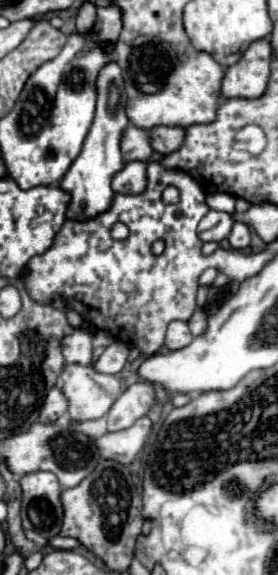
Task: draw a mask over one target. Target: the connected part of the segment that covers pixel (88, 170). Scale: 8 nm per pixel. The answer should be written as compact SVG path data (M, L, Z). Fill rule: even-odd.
M108 61L100 69L96 79L96 115L92 127L84 139L80 155L74 159L72 167L60 181L60 187L64 187L64 191L68 191L72 197L68 207L70 219L90 219L92 215L100 215L100 211L106 211L112 203L114 191L110 189L110 179L116 171L124 167L118 145L122 131L128 127L128 117L124 109L126 109L126 91L124 91L122 69L116 61Z

